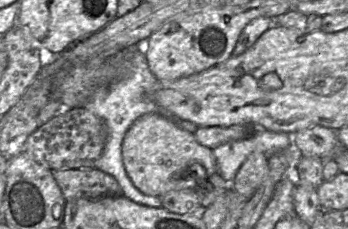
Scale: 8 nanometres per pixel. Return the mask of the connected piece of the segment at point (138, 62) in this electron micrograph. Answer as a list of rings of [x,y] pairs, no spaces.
[[[144,43],[138,44],[136,47],[129,49],[128,51],[122,51],[117,59],[117,63],[118,75],[116,80],[95,92],[83,105],[83,108],[91,111],[104,120],[108,131],[108,137],[103,153],[93,168],[101,170],[102,172],[114,177],[120,186],[121,195],[125,198],[143,206],[160,208],[162,207],[160,198],[141,193],[133,185],[126,174],[121,153],[124,135],[130,126],[135,122],[135,120],[137,120],[140,116],[149,113],[158,114],[175,124],[177,127],[192,134],[195,134],[198,126],[193,122],[183,120],[169,111],[161,108],[151,98],[152,94],[156,90],[156,87],[158,86],[159,81],[149,69],[145,57]]]

